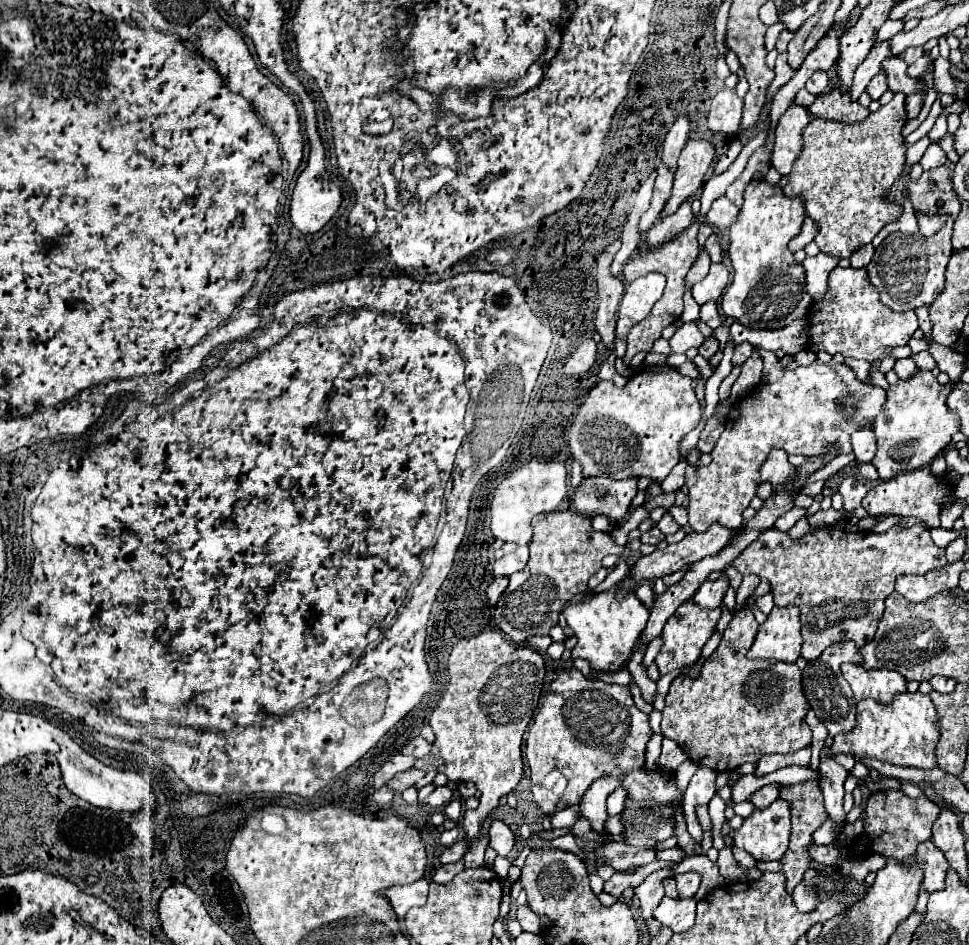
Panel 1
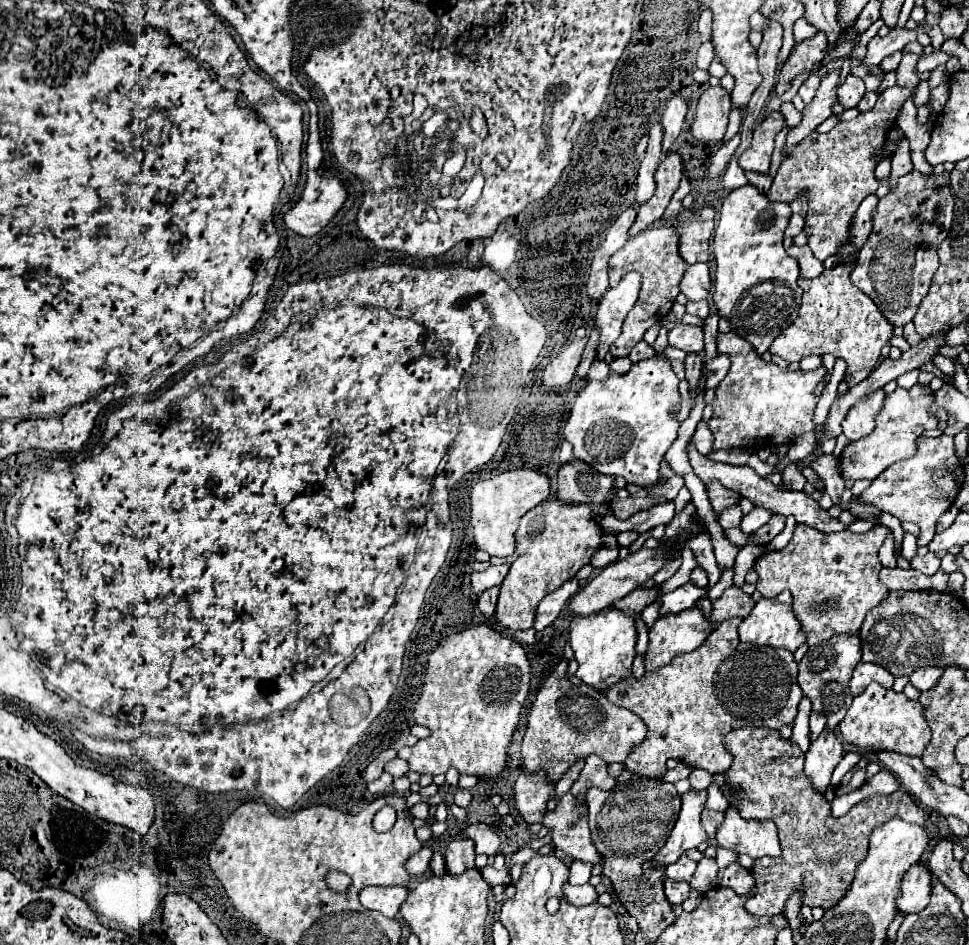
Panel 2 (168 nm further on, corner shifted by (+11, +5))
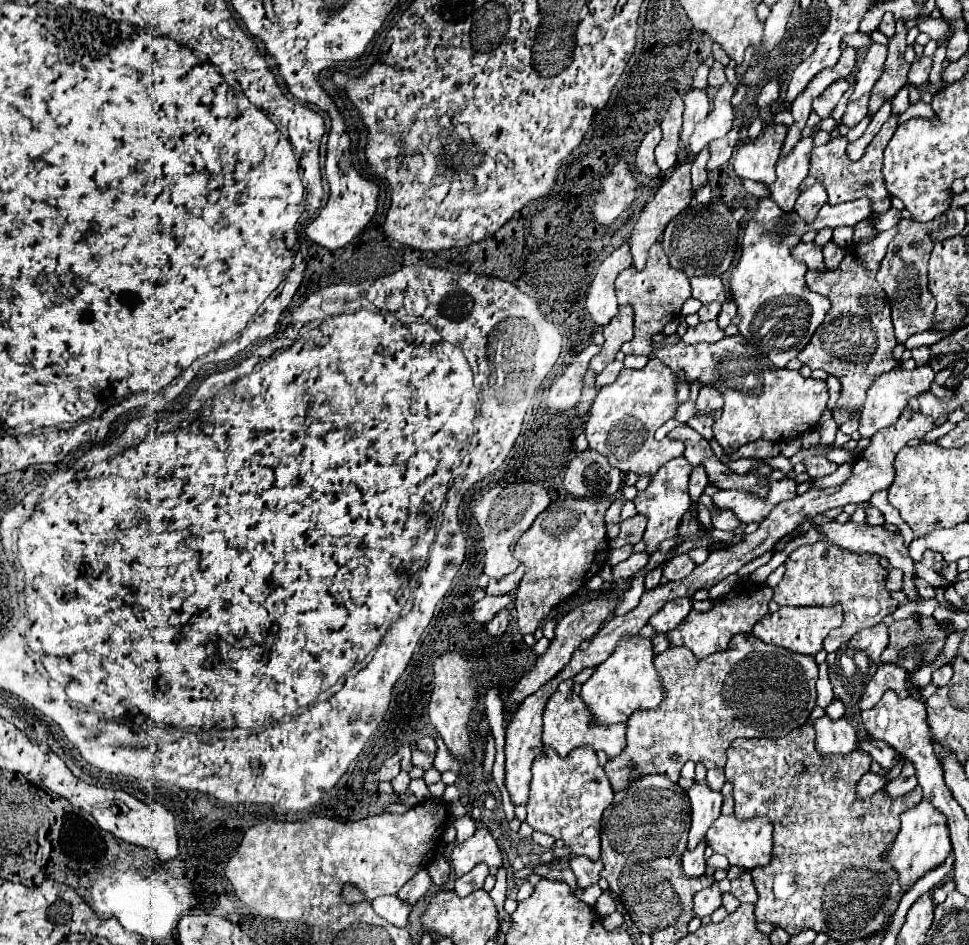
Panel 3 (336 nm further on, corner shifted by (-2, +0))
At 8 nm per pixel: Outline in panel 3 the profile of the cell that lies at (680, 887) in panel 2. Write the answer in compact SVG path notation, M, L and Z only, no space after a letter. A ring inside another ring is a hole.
M713 883L707 889L701 889L693 897L693 913L695 913L695 917L711 915L719 905L721 905L721 891L719 891L717 883Z

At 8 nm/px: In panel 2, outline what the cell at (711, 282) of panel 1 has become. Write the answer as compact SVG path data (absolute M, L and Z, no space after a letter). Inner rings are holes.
M692 264L686 268L682 280L680 280L680 290L686 294L688 300L704 300L710 292L710 270L708 264Z

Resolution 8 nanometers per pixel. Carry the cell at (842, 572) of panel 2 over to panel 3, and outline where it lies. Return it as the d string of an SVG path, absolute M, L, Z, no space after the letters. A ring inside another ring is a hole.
M817 541L813 545L801 545L795 549L787 561L787 571L781 583L773 589L773 601L777 605L817 605L817 607L833 607L841 605L845 621L839 631L829 633L823 649L833 653L839 649L841 643L849 641L857 631L865 627L879 625L887 615L897 609L897 601L891 599L891 593L885 587L889 569L879 563L875 553L851 553L833 547L831 543Z

